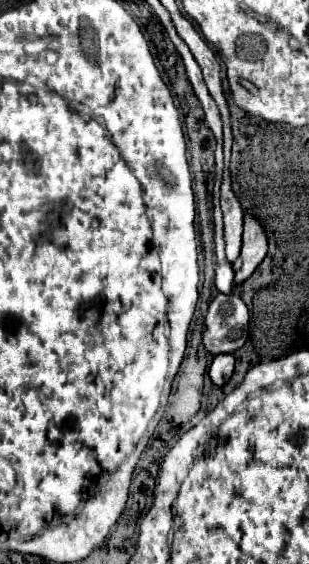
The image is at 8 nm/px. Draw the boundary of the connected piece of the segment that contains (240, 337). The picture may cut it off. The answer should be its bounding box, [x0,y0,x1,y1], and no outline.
[204,294,250,354]

